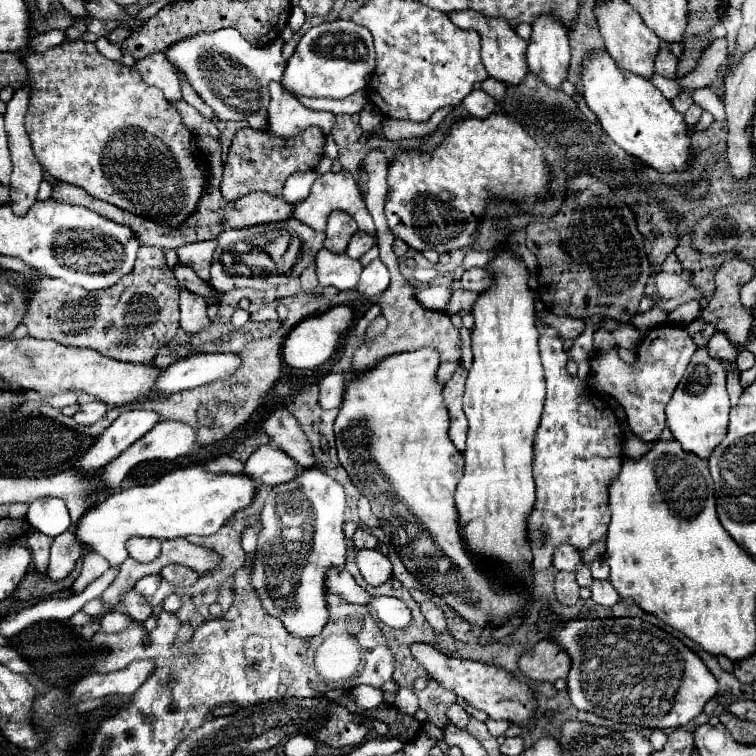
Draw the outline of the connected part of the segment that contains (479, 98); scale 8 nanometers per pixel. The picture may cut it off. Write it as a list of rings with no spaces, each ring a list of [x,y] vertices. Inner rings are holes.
[[[474,89],[462,101],[462,105],[472,117],[478,117],[478,119],[486,119],[488,115],[492,115],[496,111],[496,101],[488,93],[484,93],[482,89]]]

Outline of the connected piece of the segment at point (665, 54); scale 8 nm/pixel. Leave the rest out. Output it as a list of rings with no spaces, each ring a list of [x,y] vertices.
[[[660,51],[656,57],[656,73],[668,79],[676,79],[676,67],[678,59],[670,51]]]

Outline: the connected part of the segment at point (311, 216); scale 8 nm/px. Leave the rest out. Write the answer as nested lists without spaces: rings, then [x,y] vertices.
[[[342,169],[340,173],[332,173],[332,171],[330,171],[330,173],[320,175],[320,177],[316,179],[316,183],[312,185],[310,197],[294,207],[294,219],[298,219],[298,221],[310,225],[310,227],[316,229],[316,231],[324,231],[324,229],[326,229],[328,215],[330,215],[332,211],[336,211],[336,209],[348,213],[348,215],[358,223],[360,229],[368,231],[373,237],[377,238],[376,232],[374,231],[372,215],[368,213],[368,209],[366,209],[366,205],[364,205],[364,195],[360,193],[358,183],[356,183],[354,177],[350,175],[350,171],[346,171],[346,169]]]

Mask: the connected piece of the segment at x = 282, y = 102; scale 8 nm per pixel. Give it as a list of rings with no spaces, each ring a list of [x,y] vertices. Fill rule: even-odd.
[[[279,82],[270,83],[270,133],[276,133],[280,137],[292,137],[300,131],[304,131],[310,125],[318,125],[324,129],[324,133],[330,133],[334,127],[334,115],[326,111],[312,111],[304,107],[292,93],[284,93],[284,87]]]

